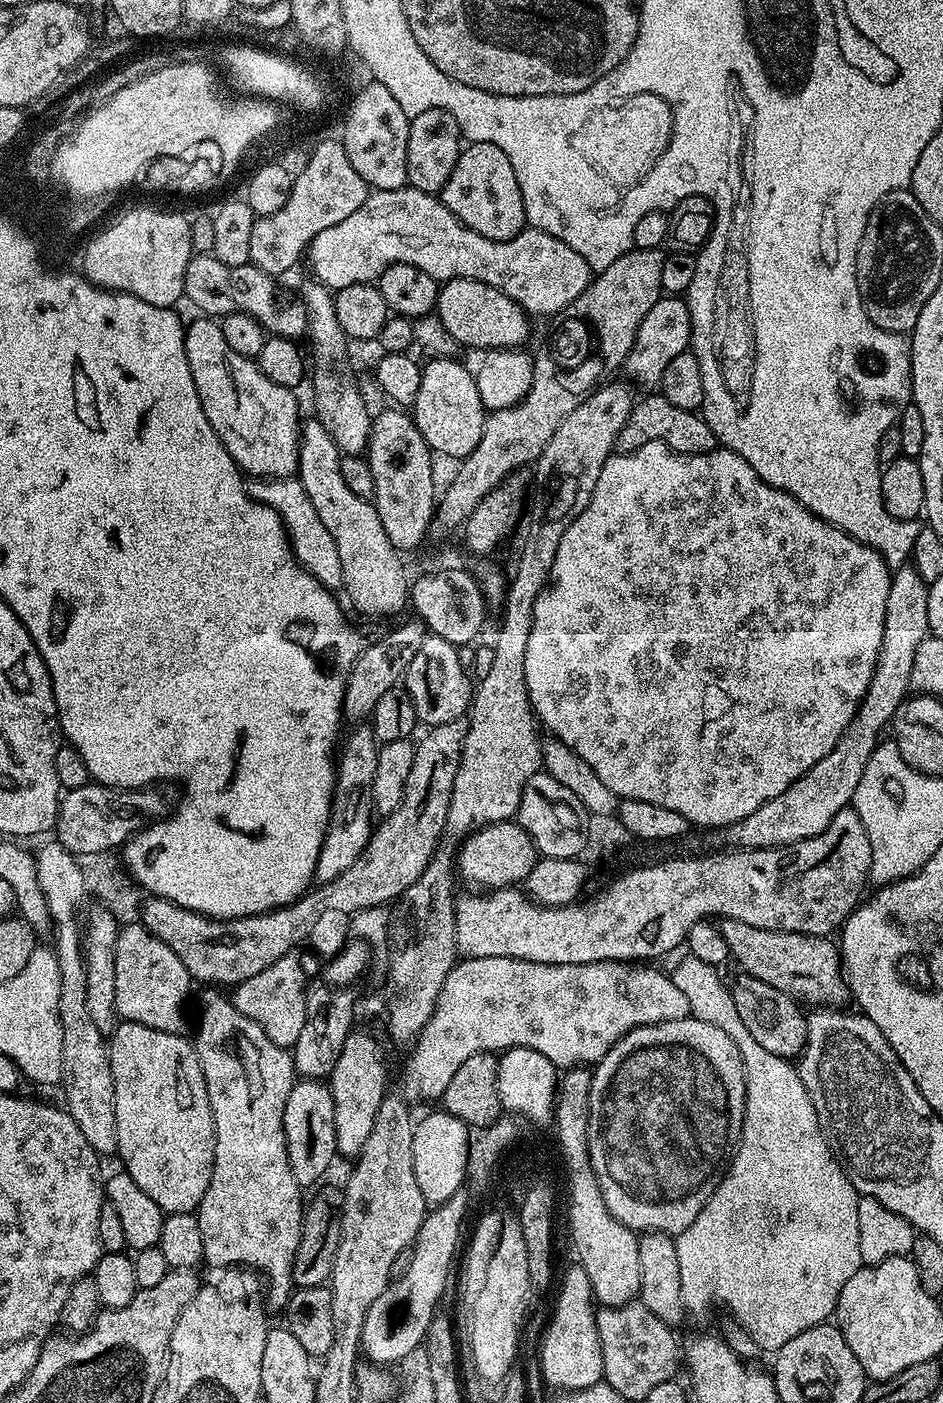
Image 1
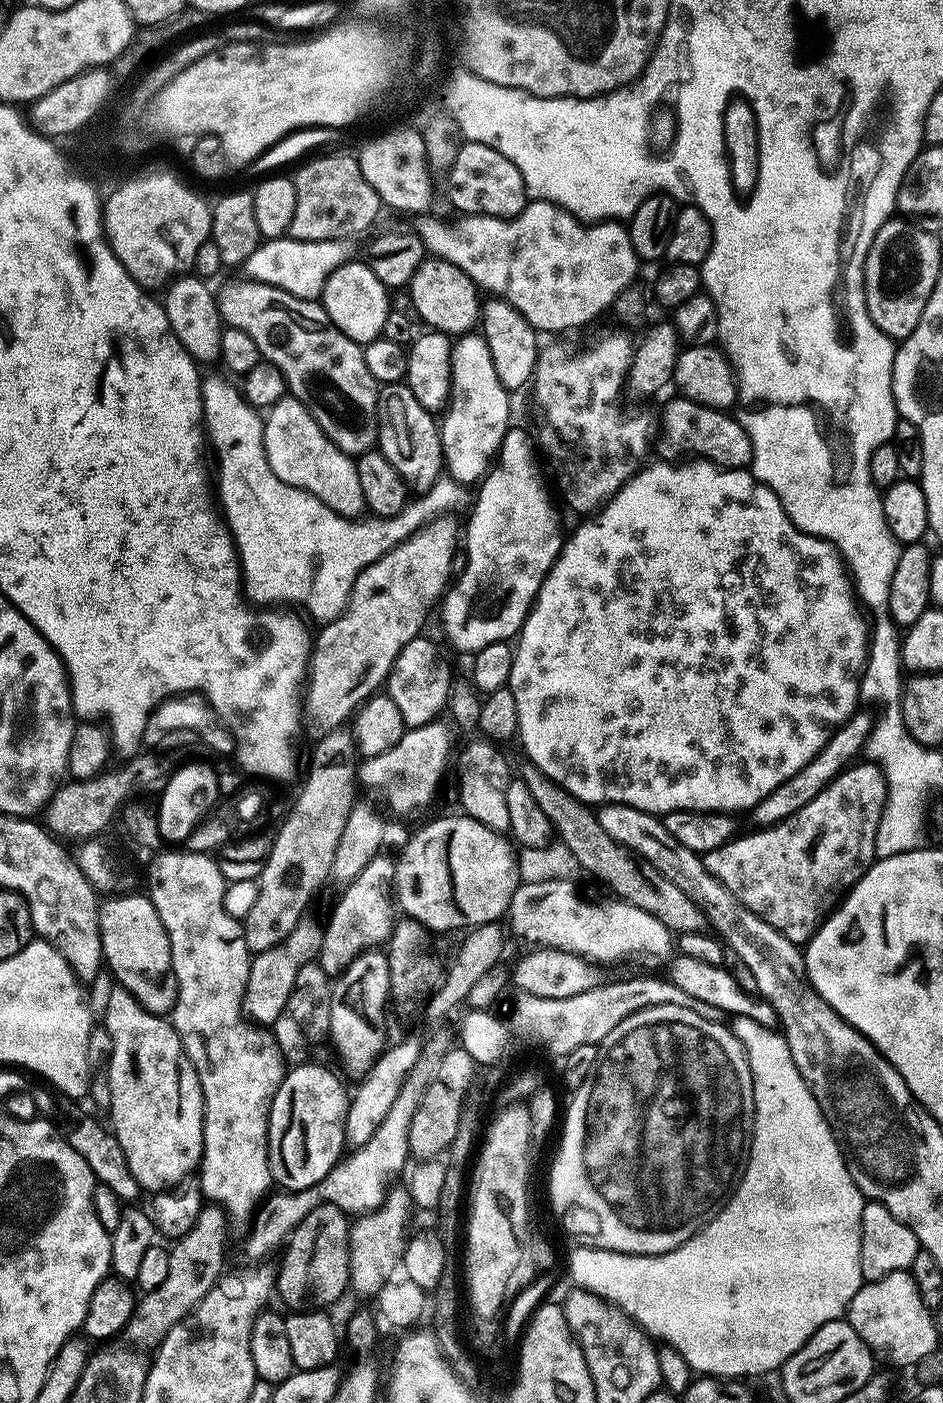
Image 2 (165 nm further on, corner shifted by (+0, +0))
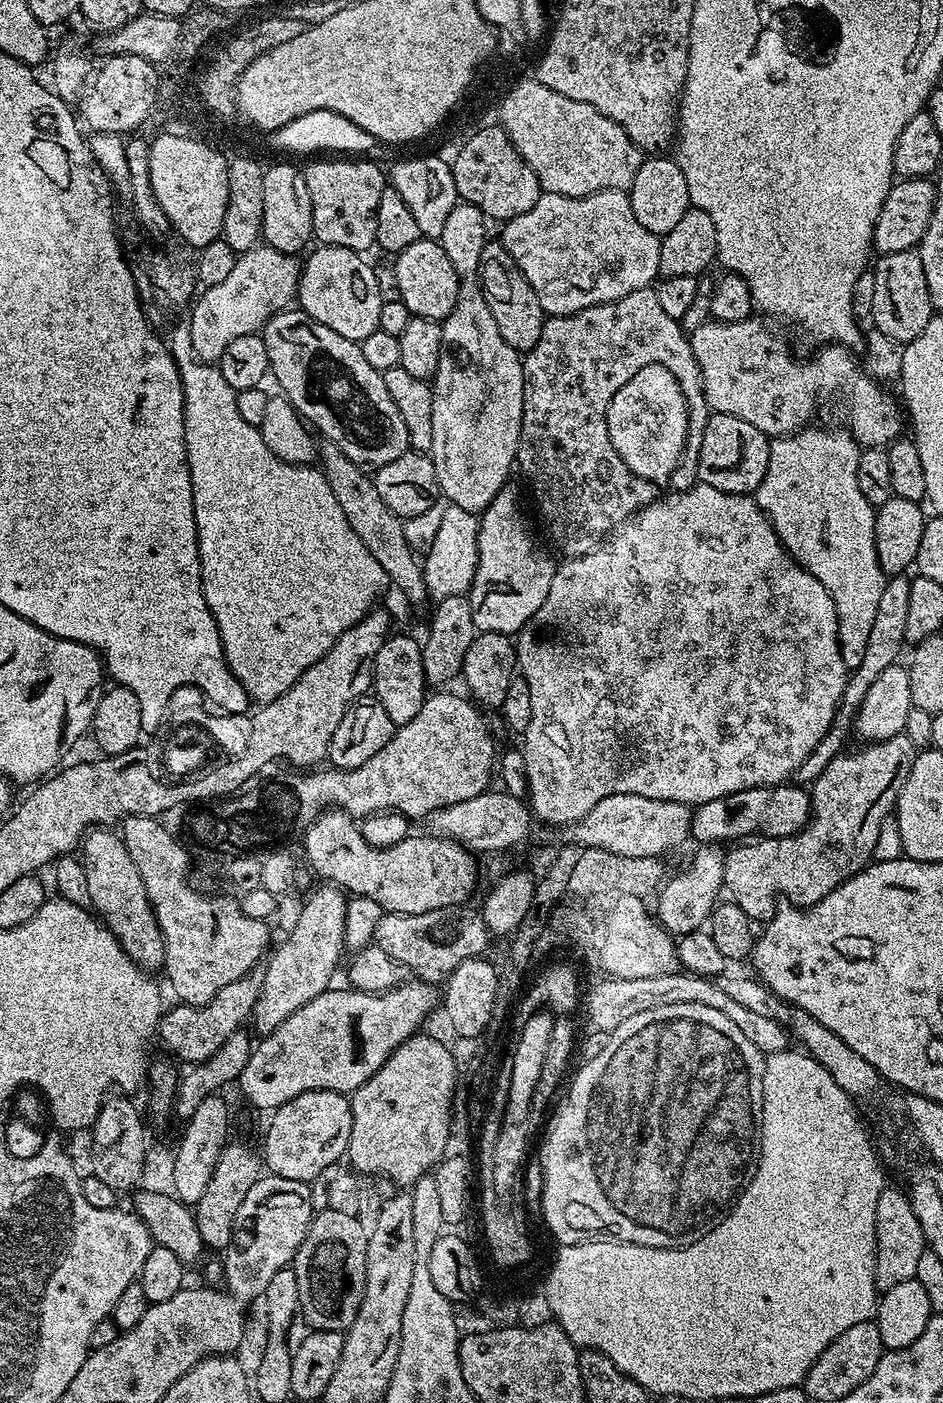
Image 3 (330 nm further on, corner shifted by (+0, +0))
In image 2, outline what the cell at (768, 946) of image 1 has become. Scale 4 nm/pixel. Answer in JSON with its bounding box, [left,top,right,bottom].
[518,762,710,934]

